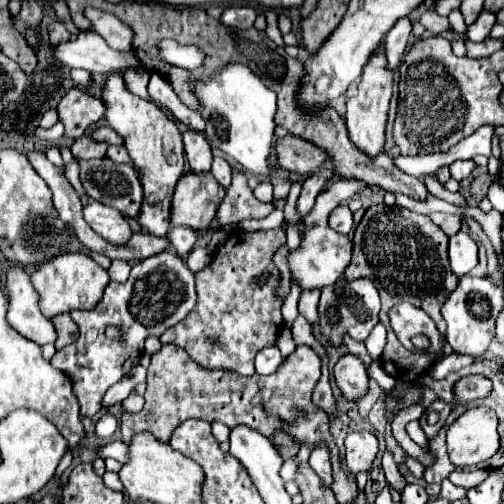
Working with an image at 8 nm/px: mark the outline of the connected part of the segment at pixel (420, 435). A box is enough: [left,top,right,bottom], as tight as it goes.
[407,421,429,447]

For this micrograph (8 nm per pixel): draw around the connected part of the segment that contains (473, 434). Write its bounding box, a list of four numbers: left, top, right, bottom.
[447,407,497,467]

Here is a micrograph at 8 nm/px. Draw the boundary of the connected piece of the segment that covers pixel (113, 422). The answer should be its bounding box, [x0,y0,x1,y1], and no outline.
[95,413,118,440]

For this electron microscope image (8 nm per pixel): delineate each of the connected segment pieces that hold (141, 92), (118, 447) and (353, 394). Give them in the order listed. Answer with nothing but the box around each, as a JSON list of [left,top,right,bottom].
[[123,69,149,99],[95,441,127,463],[333,355,367,399]]

